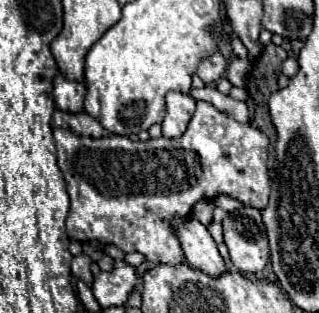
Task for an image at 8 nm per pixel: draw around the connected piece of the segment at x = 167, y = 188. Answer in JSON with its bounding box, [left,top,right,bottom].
[53,101,271,265]

